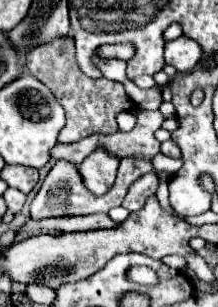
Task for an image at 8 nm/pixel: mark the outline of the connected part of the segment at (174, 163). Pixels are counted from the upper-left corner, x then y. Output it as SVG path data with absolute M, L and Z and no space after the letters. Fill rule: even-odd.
M160 152L152 159L152 164L156 173L164 171L168 174L174 174L182 167L183 161L181 158L167 157Z

